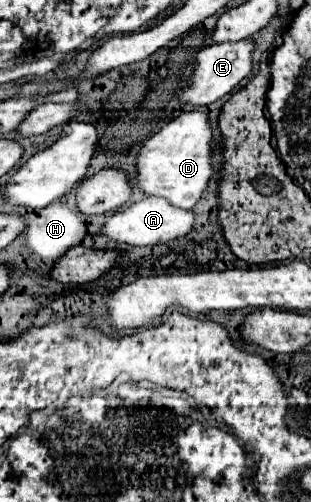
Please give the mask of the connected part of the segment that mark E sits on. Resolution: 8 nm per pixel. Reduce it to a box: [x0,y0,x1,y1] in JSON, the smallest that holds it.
[181,39,255,105]

